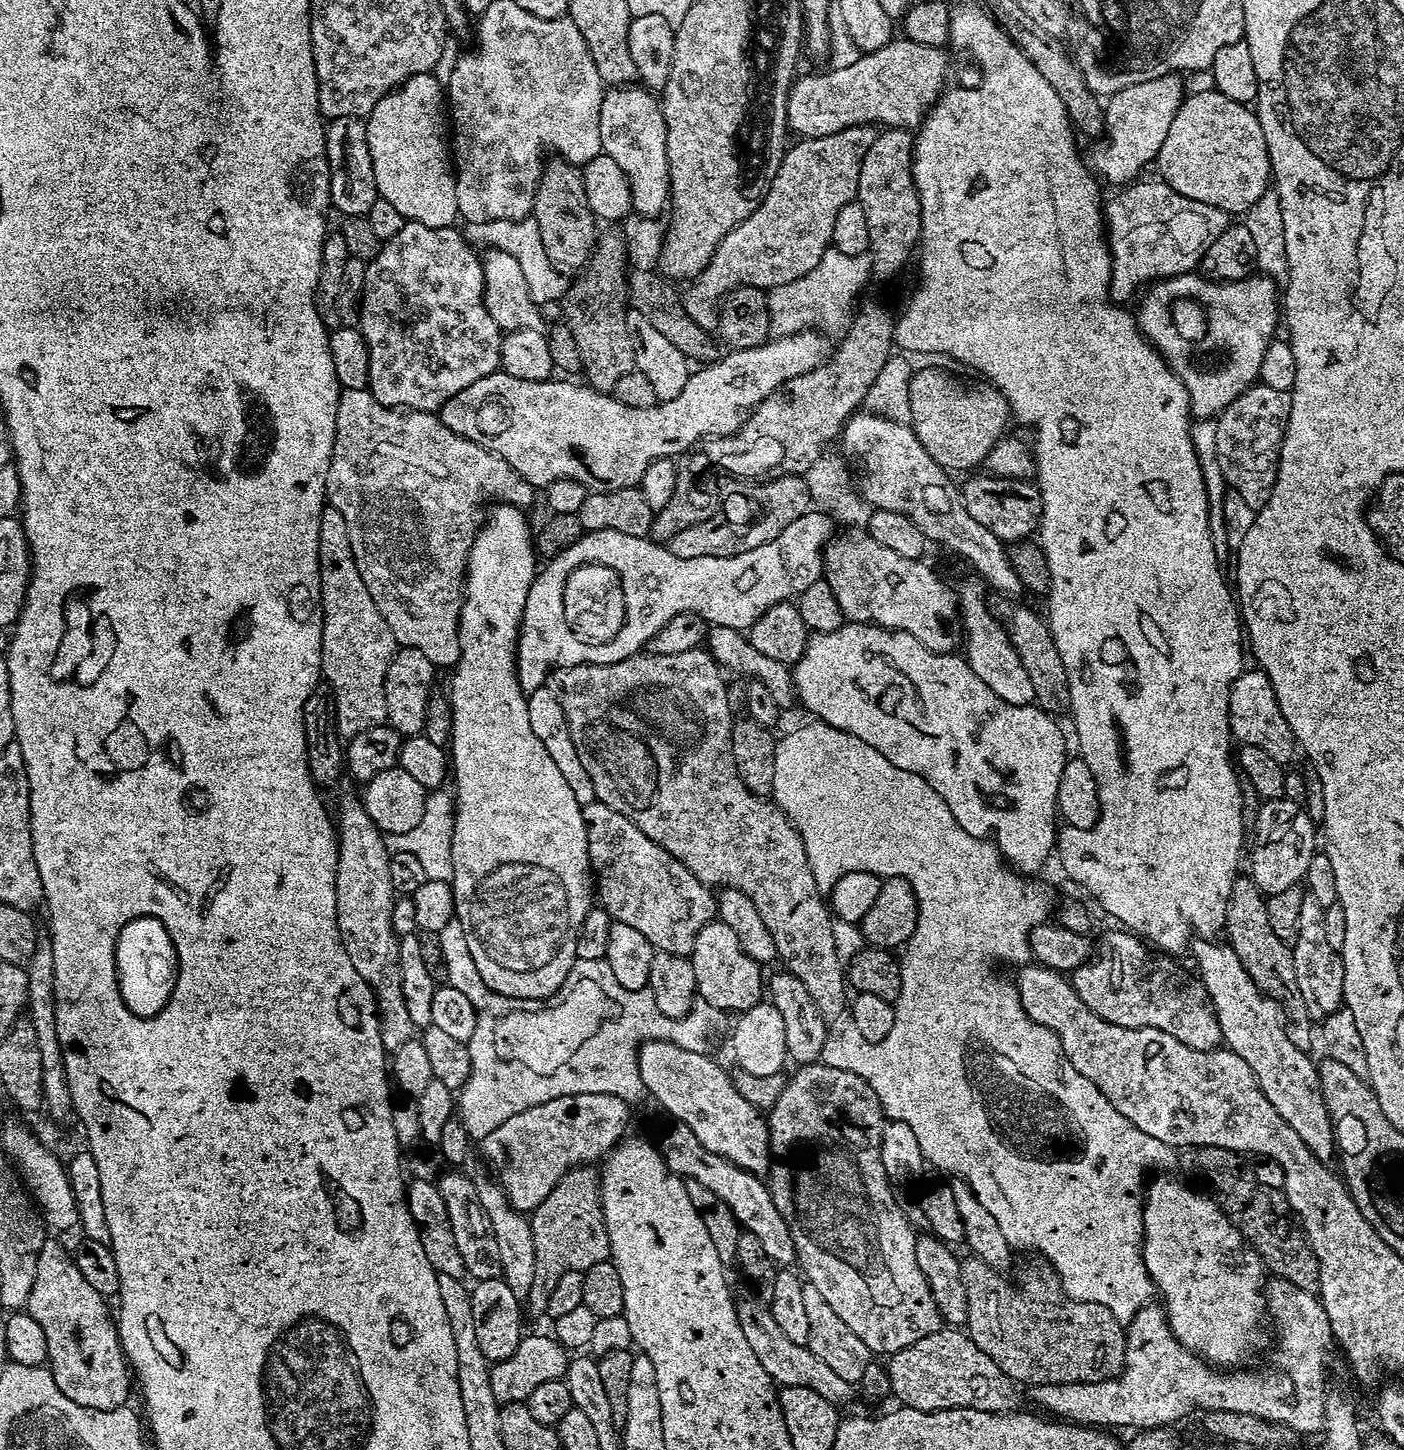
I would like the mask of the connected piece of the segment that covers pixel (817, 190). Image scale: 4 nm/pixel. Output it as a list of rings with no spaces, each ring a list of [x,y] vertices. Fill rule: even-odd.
[[[872,126],[843,128],[834,134],[797,139],[797,144],[785,151],[778,166],[778,174],[774,174],[770,190],[764,195],[758,210],[754,210],[750,218],[746,218],[734,230],[730,230],[726,238],[720,240],[708,265],[683,289],[685,312],[698,326],[709,332],[715,329],[720,321],[718,305],[733,288],[754,286],[771,290],[786,286],[786,282],[794,282],[810,274],[810,270],[822,262],[822,254],[828,252],[832,243],[834,218],[838,218],[838,210],[856,200],[858,174],[862,174],[862,158],[866,158],[866,150],[870,150],[876,135],[877,129]]]

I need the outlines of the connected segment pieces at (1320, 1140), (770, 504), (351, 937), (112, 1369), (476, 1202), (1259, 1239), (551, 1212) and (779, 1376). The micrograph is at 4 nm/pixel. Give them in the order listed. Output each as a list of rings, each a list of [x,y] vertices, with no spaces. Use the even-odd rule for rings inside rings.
[[[1208,938],[1197,939],[1190,952],[1196,955],[1196,964],[1200,967],[1198,978],[1212,1001],[1223,1043],[1231,1052],[1238,1054],[1250,1070],[1254,1070],[1254,1078],[1270,1106],[1274,1106],[1274,1110],[1290,1122],[1290,1128],[1302,1138],[1302,1142],[1306,1142],[1308,1149],[1319,1160],[1331,1161],[1331,1156],[1333,1159],[1337,1155],[1336,1139],[1332,1133],[1332,1117],[1322,1098],[1317,1061],[1312,1061],[1305,1049],[1294,1046],[1294,1042],[1286,1038],[1280,1007],[1260,991],[1250,974],[1246,974],[1231,944],[1212,943],[1216,942]]]
[[[776,474],[755,482],[734,484],[728,493],[723,493],[719,501],[718,518],[698,522],[682,530],[682,534],[674,534],[674,538],[667,541],[666,547],[678,554],[678,558],[733,556],[754,550],[754,546],[762,546],[778,538],[778,534],[782,534],[790,522],[809,511],[810,499],[803,475]]]
[[[359,795],[340,800],[338,816],[338,866],[336,867],[336,917],[340,937],[354,970],[366,978],[376,996],[380,1014],[380,1033],[385,1053],[391,1054],[414,1039],[406,998],[402,998],[402,966],[400,965],[400,936],[392,925],[392,915],[398,899],[390,874],[390,849],[386,836],[364,809]]]
[[[48,1238],[42,1246],[41,1253],[38,1256],[37,1274],[34,1276],[34,1286],[30,1289],[30,1296],[26,1305],[26,1310],[34,1318],[34,1322],[38,1322],[38,1326],[42,1326],[42,1331],[46,1334],[46,1346],[48,1347],[48,1364],[52,1370],[54,1382],[58,1382],[58,1390],[62,1390],[62,1394],[66,1394],[66,1398],[70,1398],[70,1402],[78,1402],[78,1406],[86,1406],[93,1410],[114,1410],[115,1408],[125,1407],[128,1401],[128,1376],[130,1380],[130,1365],[124,1359],[124,1351],[120,1345],[120,1333],[116,1330],[114,1316],[108,1313],[109,1301],[98,1294],[98,1290],[94,1290],[94,1286],[90,1286],[90,1282],[86,1282],[86,1278],[82,1278],[82,1270],[78,1270],[75,1259],[59,1244],[56,1238]]]
[[[460,1170],[445,1171],[438,1180],[442,1194],[442,1202],[446,1202],[446,1214],[450,1214],[450,1226],[454,1230],[454,1238],[458,1242],[458,1250],[462,1253],[464,1271],[473,1281],[494,1280],[501,1275],[497,1239],[494,1238],[493,1223],[486,1209],[478,1198],[476,1183],[472,1178],[460,1173]]]
[[[1257,1187],[1244,1211],[1238,1216],[1240,1233],[1249,1248],[1262,1257],[1267,1271],[1273,1277],[1298,1284],[1302,1290],[1315,1293],[1320,1278],[1318,1258],[1312,1253],[1304,1230],[1292,1215],[1290,1202],[1279,1188]]]
[[[592,1166],[569,1168],[566,1174],[546,1194],[541,1204],[530,1213],[534,1240],[534,1282],[526,1299],[529,1317],[544,1316],[548,1310],[548,1299],[558,1286],[562,1274],[585,1270],[597,1260],[609,1259],[608,1231],[600,1205],[600,1177]],[[593,1168],[593,1169],[592,1169]],[[584,1252],[596,1252],[587,1256]],[[532,1315],[532,1316],[531,1316]]]
[[[741,1299],[736,1313],[742,1326],[742,1334],[746,1334],[746,1342],[750,1342],[750,1350],[754,1350],[758,1362],[762,1362],[762,1370],[766,1370],[766,1374],[770,1374],[777,1385],[785,1388],[806,1387],[837,1406],[843,1406],[851,1398],[852,1392],[854,1396],[853,1385],[848,1384],[846,1378],[838,1378],[838,1374],[834,1374],[834,1370],[830,1370],[830,1366],[826,1366],[822,1358],[814,1355],[807,1344],[790,1342],[790,1338],[782,1334],[778,1322],[774,1322],[771,1307],[764,1305],[763,1308],[756,1300]]]

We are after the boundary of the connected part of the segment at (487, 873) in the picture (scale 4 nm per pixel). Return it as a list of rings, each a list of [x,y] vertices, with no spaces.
[[[500,502],[500,503],[497,503],[497,504],[496,504],[496,505],[495,505],[495,507],[493,507],[493,508],[496,508],[496,509],[494,509],[494,510],[493,510],[493,512],[492,512],[492,513],[490,513],[490,514],[489,514],[489,516],[488,516],[488,513],[487,513],[487,516],[486,516],[486,519],[485,519],[485,520],[484,520],[484,521],[483,521],[483,523],[481,523],[481,526],[480,526],[480,531],[479,531],[479,532],[477,532],[477,534],[476,534],[476,537],[475,537],[475,538],[474,538],[474,542],[473,542],[473,543],[472,543],[472,549],[471,549],[471,550],[470,550],[470,554],[469,554],[469,555],[468,555],[468,571],[467,571],[467,573],[466,573],[466,575],[465,575],[465,578],[464,578],[464,601],[463,601],[463,602],[462,602],[462,606],[461,606],[461,607],[460,607],[460,657],[459,657],[459,658],[458,658],[458,662],[457,662],[457,663],[456,663],[456,665],[455,665],[455,666],[454,666],[454,671],[453,671],[453,672],[452,672],[452,673],[451,673],[451,675],[452,675],[452,674],[453,674],[453,676],[452,676],[452,692],[451,692],[451,691],[450,691],[450,703],[451,703],[451,706],[452,706],[452,739],[451,739],[451,741],[450,741],[450,768],[451,768],[451,771],[452,771],[452,772],[453,772],[453,773],[454,773],[454,780],[455,780],[455,776],[456,776],[456,788],[455,788],[455,787],[454,787],[454,803],[455,803],[455,820],[454,820],[454,822],[453,822],[453,836],[452,836],[452,840],[453,840],[453,866],[454,866],[454,874],[453,874],[453,878],[452,878],[452,880],[451,880],[451,881],[450,881],[450,883],[451,883],[451,886],[452,886],[452,893],[453,893],[453,895],[454,895],[454,896],[455,896],[455,897],[456,897],[456,911],[455,911],[455,913],[454,913],[454,916],[455,916],[455,919],[457,919],[457,920],[459,920],[459,921],[460,921],[460,925],[461,925],[461,926],[462,926],[462,930],[463,930],[463,931],[464,931],[464,933],[465,933],[465,934],[466,934],[466,946],[470,946],[470,958],[474,958],[474,966],[478,966],[478,974],[482,974],[482,982],[483,982],[483,983],[484,983],[484,985],[485,985],[485,986],[487,986],[487,988],[489,988],[489,989],[490,989],[490,990],[491,990],[491,992],[497,992],[497,993],[498,993],[498,994],[502,994],[502,995],[503,995],[503,996],[510,996],[510,997],[512,997],[512,999],[513,999],[513,1001],[516,1001],[516,1002],[544,1002],[544,1001],[547,1001],[547,1000],[548,1000],[548,999],[549,999],[549,998],[552,998],[552,997],[555,997],[555,995],[556,995],[556,993],[557,993],[557,992],[559,992],[559,991],[560,991],[560,987],[561,987],[561,986],[562,986],[562,982],[566,982],[566,978],[567,978],[567,977],[568,977],[568,975],[569,975],[569,974],[570,974],[570,970],[571,970],[571,969],[572,969],[572,968],[573,968],[573,966],[575,966],[575,965],[576,965],[576,962],[577,962],[577,959],[578,959],[578,957],[577,957],[577,955],[576,955],[576,951],[577,951],[577,950],[578,950],[578,942],[579,942],[579,941],[580,941],[580,930],[581,930],[581,928],[583,928],[583,926],[584,926],[584,923],[585,923],[585,922],[586,922],[586,914],[587,914],[587,913],[588,913],[588,912],[589,912],[589,910],[590,910],[590,909],[591,909],[591,908],[592,908],[592,907],[594,907],[594,877],[593,877],[593,874],[592,874],[592,863],[591,863],[591,862],[590,862],[590,858],[589,858],[589,857],[588,857],[588,843],[587,843],[587,842],[586,842],[586,822],[585,822],[585,821],[584,821],[584,809],[583,809],[583,807],[582,807],[582,806],[581,806],[581,805],[580,805],[580,803],[579,803],[579,802],[578,802],[578,798],[574,798],[574,793],[572,793],[572,792],[571,792],[571,791],[570,791],[570,785],[568,785],[568,784],[567,784],[567,782],[566,782],[566,778],[562,778],[562,774],[561,774],[561,773],[560,773],[560,771],[559,771],[559,770],[558,770],[558,766],[557,766],[557,764],[555,764],[555,763],[554,763],[554,758],[550,758],[550,753],[549,753],[549,752],[547,752],[547,751],[546,751],[546,746],[542,746],[542,742],[541,742],[541,741],[540,741],[540,739],[539,739],[539,738],[538,738],[538,734],[534,734],[534,730],[533,730],[533,728],[531,728],[531,726],[530,726],[530,714],[529,714],[529,713],[528,713],[528,697],[527,697],[527,695],[526,695],[526,694],[525,694],[525,692],[524,692],[524,691],[523,691],[523,690],[522,690],[522,689],[520,689],[520,683],[519,683],[519,682],[518,682],[518,678],[517,678],[517,677],[516,677],[516,639],[518,639],[518,637],[519,637],[519,636],[520,636],[520,623],[521,623],[521,622],[522,622],[522,618],[523,618],[523,617],[524,617],[524,611],[525,611],[525,610],[526,610],[526,594],[530,594],[530,586],[531,586],[531,585],[532,585],[532,584],[533,584],[533,582],[534,582],[534,581],[535,581],[535,580],[536,580],[536,574],[537,574],[537,571],[538,571],[538,563],[537,563],[537,564],[536,564],[536,560],[537,560],[537,561],[538,561],[538,553],[537,553],[537,551],[536,551],[536,549],[535,549],[535,547],[534,547],[534,532],[533,532],[533,529],[532,529],[532,528],[531,528],[531,527],[530,527],[530,528],[529,528],[529,529],[528,529],[528,520],[527,520],[527,518],[526,518],[526,517],[524,517],[524,515],[525,515],[525,513],[524,513],[524,512],[523,512],[523,511],[521,511],[521,509],[519,509],[519,508],[517,508],[517,507],[516,507],[516,505],[515,505],[515,504],[505,504],[505,503],[503,503],[503,502]]]

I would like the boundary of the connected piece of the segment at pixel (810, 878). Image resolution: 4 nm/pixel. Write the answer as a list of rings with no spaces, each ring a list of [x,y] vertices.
[[[703,647],[686,650],[686,654],[654,654],[644,650],[613,664],[575,664],[569,668],[557,668],[549,675],[546,686],[556,695],[566,714],[568,729],[574,738],[574,746],[578,750],[578,758],[582,758],[582,766],[586,766],[586,774],[590,774],[594,782],[594,794],[597,801],[610,806],[610,810],[618,810],[626,818],[630,818],[630,822],[634,822],[634,826],[638,826],[638,830],[642,830],[646,838],[658,842],[662,850],[674,854],[674,858],[678,858],[678,862],[682,862],[682,866],[686,866],[686,870],[690,870],[690,874],[694,874],[694,878],[698,878],[703,884],[716,890],[722,888],[742,890],[742,894],[746,894],[754,902],[754,906],[758,906],[758,914],[762,914],[762,922],[766,922],[766,928],[770,930],[770,938],[774,938],[779,963],[784,963],[781,965],[790,974],[794,974],[794,978],[802,978],[822,1018],[826,1022],[833,1022],[832,1020],[838,1019],[843,1012],[845,1015],[850,1008],[850,988],[846,983],[846,968],[834,946],[832,929],[834,916],[822,891],[814,882],[814,874],[810,870],[810,862],[806,858],[806,850],[802,846],[802,838],[798,830],[788,821],[786,813],[775,802],[750,791],[746,782],[742,782],[734,766],[732,753],[734,714],[726,698],[728,684],[723,675],[725,676],[725,673],[713,660],[711,652]]]

